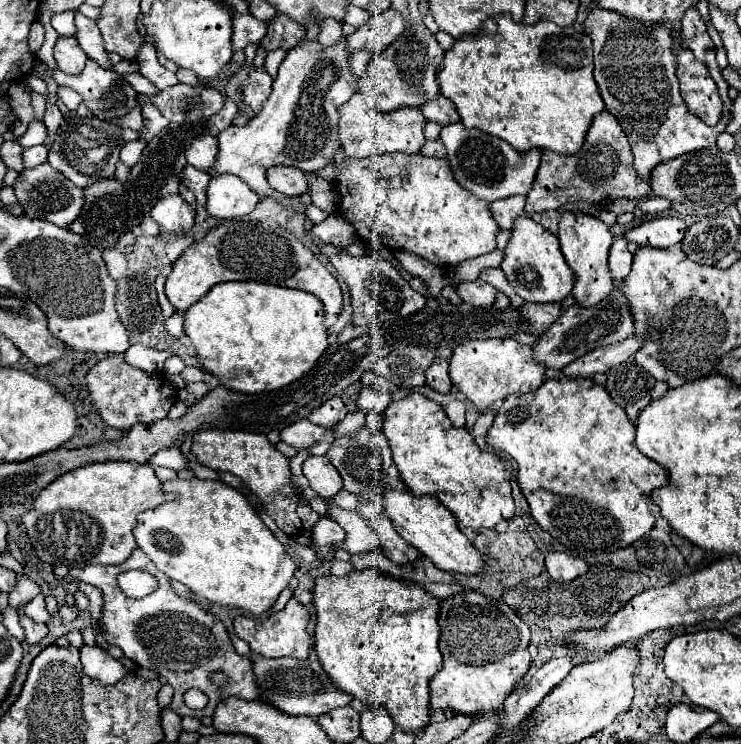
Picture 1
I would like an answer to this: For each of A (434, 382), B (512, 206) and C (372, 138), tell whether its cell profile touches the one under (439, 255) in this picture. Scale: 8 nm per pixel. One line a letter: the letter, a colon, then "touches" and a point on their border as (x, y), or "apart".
A: apart
B: touches (493, 217)
C: touches (380, 154)

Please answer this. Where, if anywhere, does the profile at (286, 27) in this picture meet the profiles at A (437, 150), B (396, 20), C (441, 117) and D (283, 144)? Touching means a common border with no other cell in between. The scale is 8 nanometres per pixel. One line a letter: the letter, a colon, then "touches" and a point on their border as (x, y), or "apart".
A: apart
B: apart
C: apart
D: touches (297, 45)

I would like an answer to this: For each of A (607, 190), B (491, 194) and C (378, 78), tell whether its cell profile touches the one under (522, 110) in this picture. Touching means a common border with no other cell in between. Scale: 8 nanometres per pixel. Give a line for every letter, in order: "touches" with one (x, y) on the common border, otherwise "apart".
A: touches (582, 144)
B: touches (499, 138)
C: touches (438, 83)

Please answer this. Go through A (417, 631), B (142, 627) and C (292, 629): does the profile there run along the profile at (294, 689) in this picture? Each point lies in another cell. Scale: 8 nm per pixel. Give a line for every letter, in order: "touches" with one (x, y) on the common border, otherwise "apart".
A: touches (332, 681)
B: touches (249, 662)
C: touches (264, 656)

